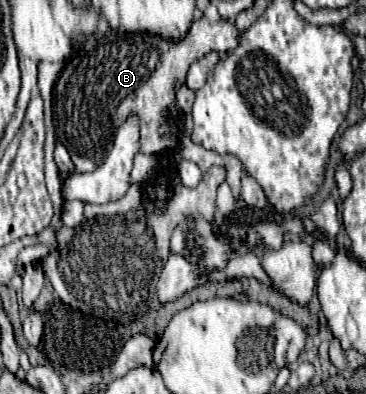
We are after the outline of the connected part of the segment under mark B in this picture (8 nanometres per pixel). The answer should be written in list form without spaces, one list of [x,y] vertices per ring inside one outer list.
[[[200,17],[200,19],[192,21],[192,27],[188,29],[186,37],[178,39],[178,41],[176,39],[162,39],[160,35],[152,35],[152,33],[110,31],[104,37],[88,37],[82,43],[76,43],[76,47],[74,47],[68,63],[64,65],[64,69],[62,69],[62,73],[56,81],[56,87],[54,87],[56,137],[68,149],[70,159],[74,163],[74,171],[62,171],[60,177],[68,179],[72,173],[94,171],[108,157],[108,151],[112,149],[116,129],[124,123],[124,119],[130,113],[136,113],[140,117],[142,153],[166,153],[166,151],[180,153],[184,159],[194,161],[201,171],[207,171],[212,165],[224,165],[226,167],[226,181],[230,183],[230,189],[236,195],[236,199],[240,199],[240,195],[242,195],[240,179],[242,179],[242,173],[244,173],[242,163],[234,155],[220,157],[214,151],[206,151],[204,147],[188,141],[186,135],[174,135],[176,127],[172,127],[166,119],[166,111],[168,111],[168,107],[174,105],[176,91],[184,85],[190,65],[200,61],[202,57],[206,57],[212,51],[218,51],[218,53],[234,51],[238,47],[238,43],[240,43],[240,31],[234,23],[224,21],[224,19],[220,19],[216,23],[210,23],[206,17]]]

